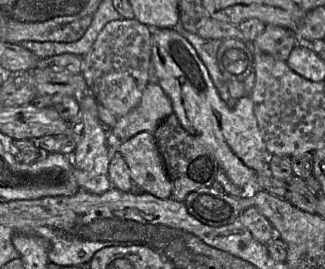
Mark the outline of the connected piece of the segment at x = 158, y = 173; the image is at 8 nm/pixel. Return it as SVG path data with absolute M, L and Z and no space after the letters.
M140 132L116 151L126 161L135 187L160 199L171 197L173 185L166 172L153 133Z

